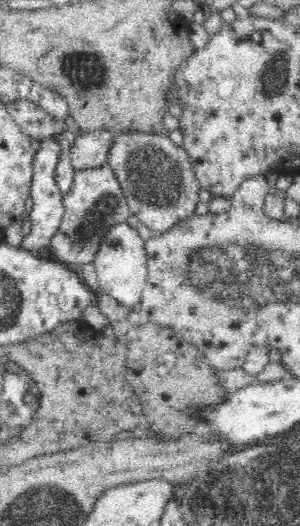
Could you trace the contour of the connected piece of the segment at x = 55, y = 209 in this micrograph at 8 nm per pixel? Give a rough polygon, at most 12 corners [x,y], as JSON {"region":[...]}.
{"region":[[41,138],[31,162],[32,227],[22,248],[49,249],[64,214],[62,146]]}

